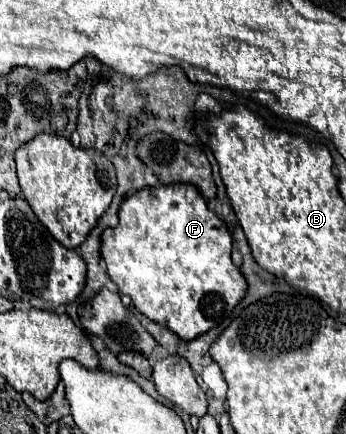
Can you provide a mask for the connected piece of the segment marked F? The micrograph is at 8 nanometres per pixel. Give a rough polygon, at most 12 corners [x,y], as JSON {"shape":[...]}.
{"shape":[[190,184],[144,188],[104,230],[120,294],[182,340],[248,286]]}

